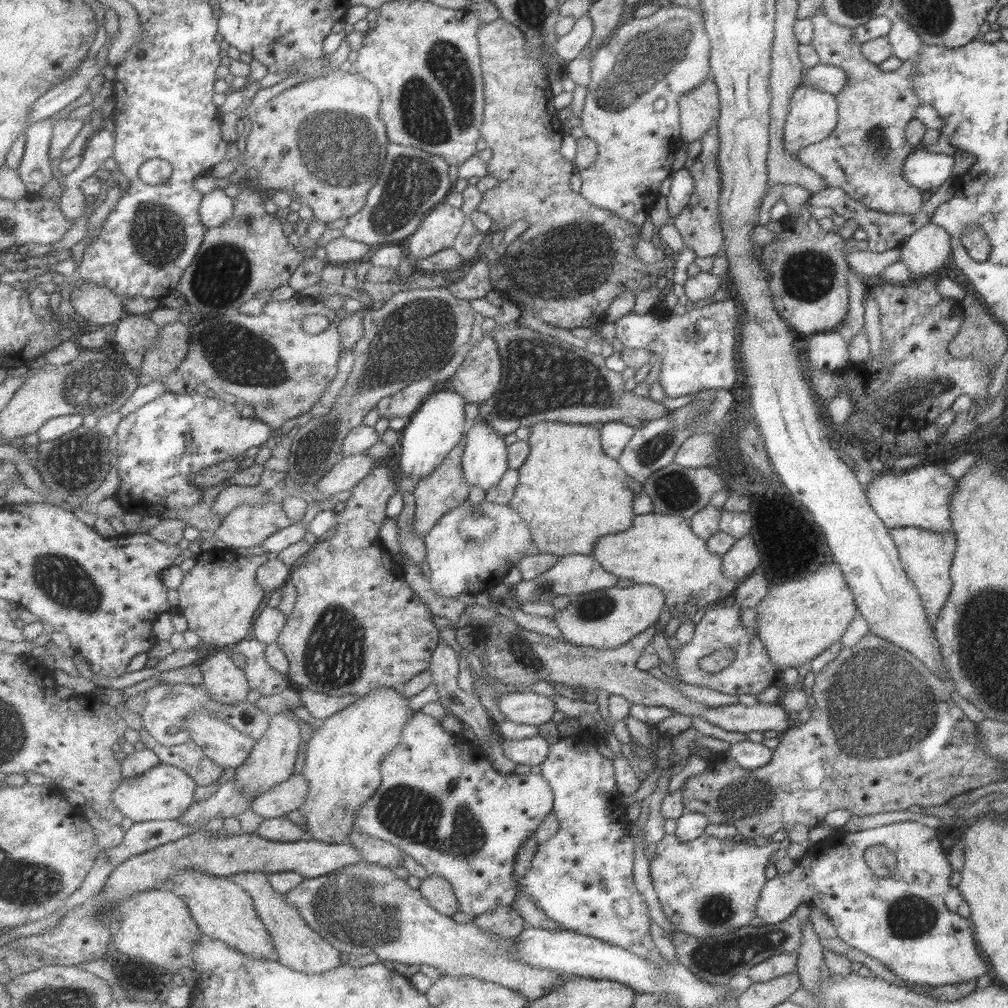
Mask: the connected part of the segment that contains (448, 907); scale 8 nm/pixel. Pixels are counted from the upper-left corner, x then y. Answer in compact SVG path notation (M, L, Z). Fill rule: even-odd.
M431 873L422 880L420 891L423 896L443 914L451 916L458 912L459 899L454 886L444 877Z

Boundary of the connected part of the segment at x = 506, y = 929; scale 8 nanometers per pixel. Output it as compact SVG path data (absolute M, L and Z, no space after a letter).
M509 906L490 910L476 917L473 923L481 930L503 938L516 938L528 927L525 920L518 916L517 911Z

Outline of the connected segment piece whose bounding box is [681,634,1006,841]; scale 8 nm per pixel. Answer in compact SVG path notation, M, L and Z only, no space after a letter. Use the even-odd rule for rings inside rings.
M868 634L856 642L853 646L845 646L839 649L837 656L828 662L815 675L814 685L811 687L815 705L811 707L809 719L805 723L798 723L781 732L779 743L772 750L771 760L767 765L749 771L739 767L726 753L710 754L705 770L700 774L689 776L682 784L681 802L685 811L695 811L707 818L709 823L721 823L734 826L736 831L744 837L744 840L759 841L769 839L771 834L779 828L786 832L796 824L804 824L808 828L823 824L823 817L832 810L849 810L853 815L865 816L866 814L881 814L882 812L906 811L911 804L921 807L939 806L949 802L951 798L979 786L985 786L990 782L1004 780L1005 761L995 760L980 747L978 737L978 724L973 722L961 712L955 702L951 701L950 688L939 677L931 674L925 665L917 660L906 650Z

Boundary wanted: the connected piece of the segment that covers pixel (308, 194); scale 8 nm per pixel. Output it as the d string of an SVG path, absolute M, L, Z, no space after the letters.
M352 69L348 71L337 70L332 71L327 77L319 79L307 80L297 86L293 86L288 90L285 90L279 96L272 98L267 104L264 104L253 117L252 128L250 136L246 140L245 164L243 164L243 170L241 174L245 174L248 177L247 170L256 168L258 170L257 182L267 190L283 191L293 194L298 194L299 202L305 206L309 206L313 210L313 215L323 221L335 222L335 220L350 219L354 217L358 212L361 212L368 203L368 197L370 196L370 190L374 188L376 182L383 174L384 165L388 156L388 147L390 146L390 139L388 138L388 130L385 128L385 122L381 122L381 116L379 116L379 108L382 105L382 95L379 88L366 80L361 74L353 72Z

